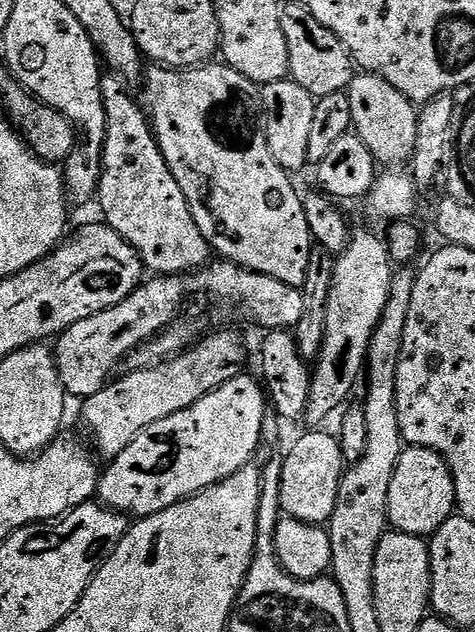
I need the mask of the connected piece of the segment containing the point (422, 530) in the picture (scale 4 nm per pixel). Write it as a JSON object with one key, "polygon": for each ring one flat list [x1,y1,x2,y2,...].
{"polygon":[[408,446,403,450,393,473,393,485,389,485,388,524,397,531,430,537,456,511,455,482,446,459,428,447]]}

